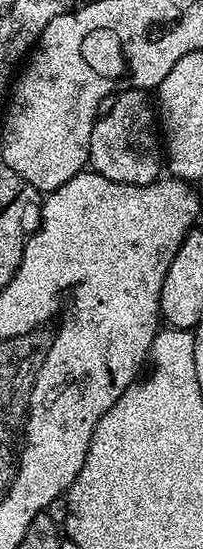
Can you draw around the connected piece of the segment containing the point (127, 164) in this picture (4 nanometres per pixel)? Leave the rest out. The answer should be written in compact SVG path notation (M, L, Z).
M126 89L117 93L116 97L117 103L111 112L96 118L88 140L88 165L91 172L114 179L114 183L148 185L161 176L160 167L162 171L162 133L158 128L158 113L153 98L142 89Z

